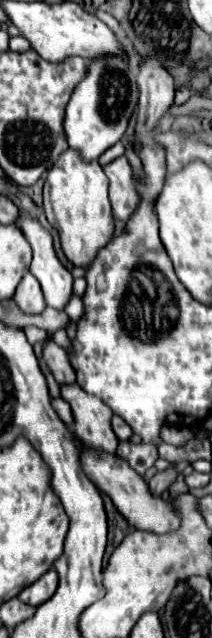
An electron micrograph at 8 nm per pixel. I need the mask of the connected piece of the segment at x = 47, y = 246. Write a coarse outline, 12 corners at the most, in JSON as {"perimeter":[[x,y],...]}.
{"perimeter":[[28,211],[16,223],[34,251],[30,273],[46,305],[64,309],[72,273],[52,233]]}

